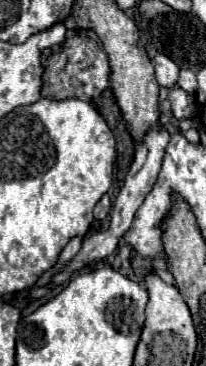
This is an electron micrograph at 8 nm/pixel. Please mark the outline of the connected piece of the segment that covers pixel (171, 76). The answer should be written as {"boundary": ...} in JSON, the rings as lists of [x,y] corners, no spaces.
{"boundary":[[[157,54],[153,58],[153,66],[155,66],[155,76],[159,86],[173,88],[179,78],[179,66],[173,60],[169,60],[165,54]]]}

